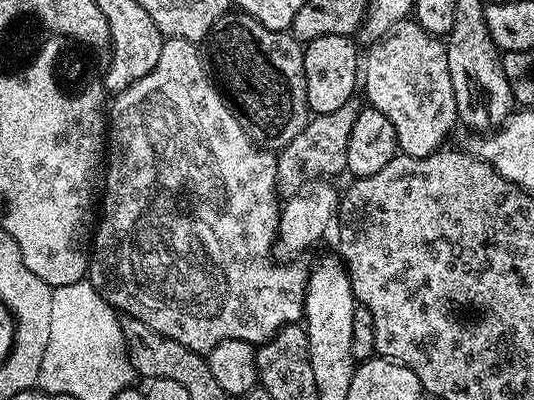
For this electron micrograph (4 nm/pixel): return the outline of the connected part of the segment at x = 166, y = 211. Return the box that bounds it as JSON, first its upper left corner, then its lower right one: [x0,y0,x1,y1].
[89,37,309,355]

